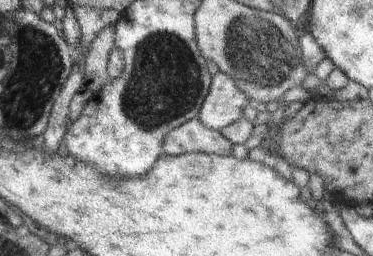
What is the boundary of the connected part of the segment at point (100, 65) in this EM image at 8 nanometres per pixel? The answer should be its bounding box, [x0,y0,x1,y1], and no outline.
[84,26,115,94]

